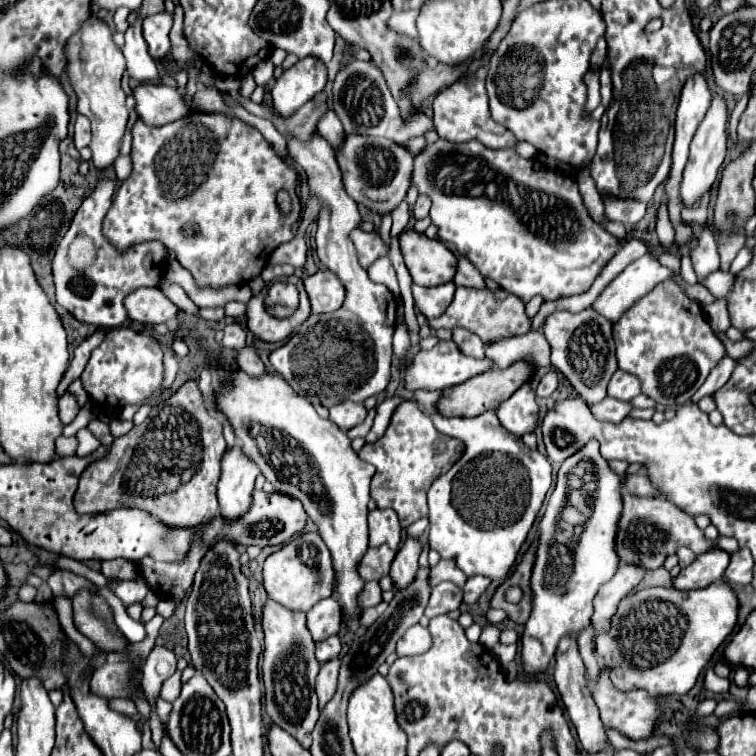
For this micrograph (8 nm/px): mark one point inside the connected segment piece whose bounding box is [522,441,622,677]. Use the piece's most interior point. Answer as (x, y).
(571, 566)

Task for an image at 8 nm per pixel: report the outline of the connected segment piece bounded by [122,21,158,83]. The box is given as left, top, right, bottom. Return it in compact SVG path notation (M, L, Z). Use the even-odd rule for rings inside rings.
M136 21L134 25L128 27L126 45L122 51L124 51L124 57L128 61L130 79L136 79L142 83L142 81L150 81L150 79L158 77L156 63L148 55L148 47L146 47L144 37L142 37L142 23L140 21Z

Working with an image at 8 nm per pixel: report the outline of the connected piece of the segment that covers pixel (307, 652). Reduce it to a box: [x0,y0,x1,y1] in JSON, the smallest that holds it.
[262,601,320,745]

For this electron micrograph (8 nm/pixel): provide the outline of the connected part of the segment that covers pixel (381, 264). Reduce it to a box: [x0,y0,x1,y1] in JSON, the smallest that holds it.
[368,257,400,301]

